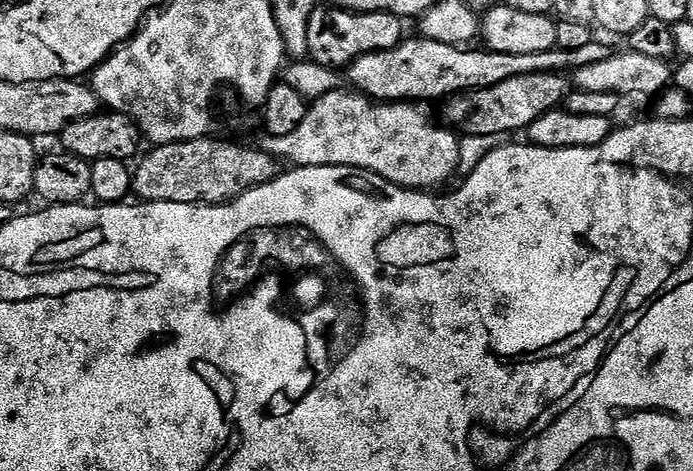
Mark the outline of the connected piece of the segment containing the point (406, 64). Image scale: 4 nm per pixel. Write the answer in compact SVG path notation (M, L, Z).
M405 38L398 46L381 52L371 52L366 56L360 56L346 69L348 80L353 84L359 95L373 102L387 102L399 104L401 102L424 102L420 100L447 101L449 96L460 96L463 92L477 92L486 90L490 86L498 86L498 82L506 82L510 78L518 78L522 74L538 74L539 72L558 72L561 74L571 73L582 66L594 66L594 62L606 62L614 55L613 49L599 44L599 39L594 38L588 46L579 47L578 50L562 50L558 47L550 50L542 50L542 54L498 54L489 52L487 47L479 46L457 46L454 44L443 44L423 38Z

